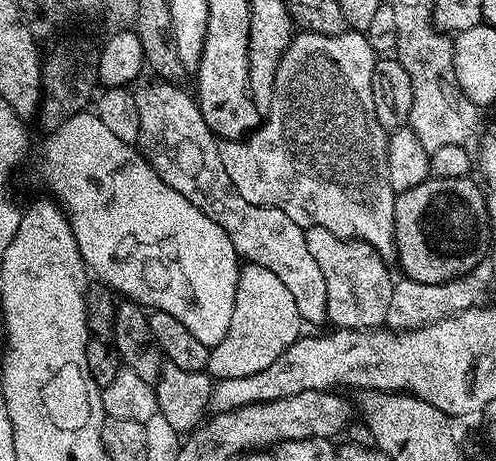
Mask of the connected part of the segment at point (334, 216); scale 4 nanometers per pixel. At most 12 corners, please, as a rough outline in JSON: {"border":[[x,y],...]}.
{"border":[[299,32],[220,159],[248,203],[394,245],[365,33]]}

